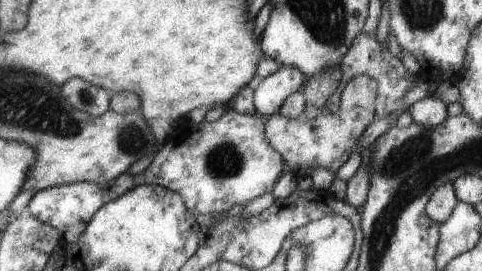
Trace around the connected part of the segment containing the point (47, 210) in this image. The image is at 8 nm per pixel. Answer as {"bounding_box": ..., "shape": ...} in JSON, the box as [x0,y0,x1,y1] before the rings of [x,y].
{"bounding_box":[28,172,135,247],"shape":[[[123,172],[119,177],[110,179],[105,183],[75,182],[45,188],[32,197],[28,203],[32,216],[36,216],[42,222],[50,223],[63,234],[63,244],[68,247],[77,243],[79,235],[88,227],[88,223],[100,207],[107,202],[121,197],[135,187],[134,175],[130,172]]]}

